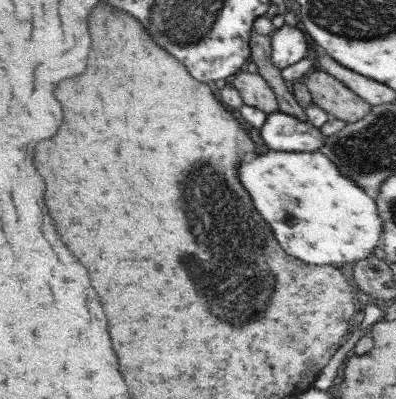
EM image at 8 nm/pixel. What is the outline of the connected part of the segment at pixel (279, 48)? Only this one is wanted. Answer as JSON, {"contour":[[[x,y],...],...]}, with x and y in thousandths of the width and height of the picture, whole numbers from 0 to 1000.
{"contour":[[[717,63],[694,78],[687,88],[692,160],[720,173],[783,140],[780,90],[760,65]]]}

